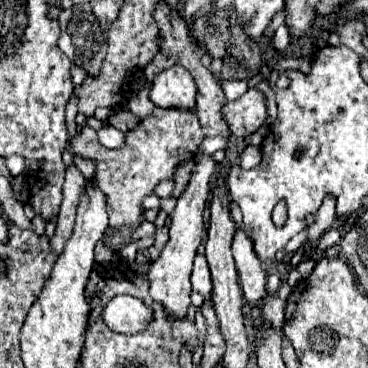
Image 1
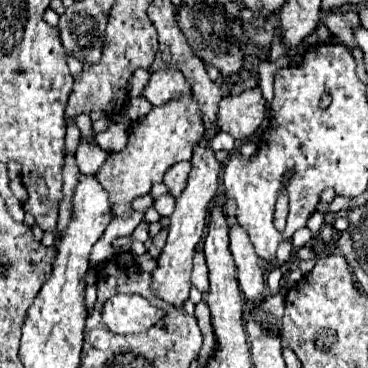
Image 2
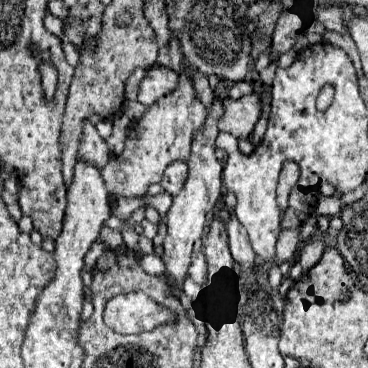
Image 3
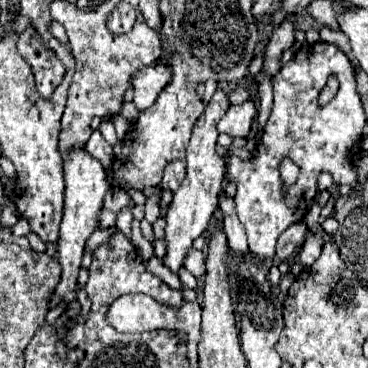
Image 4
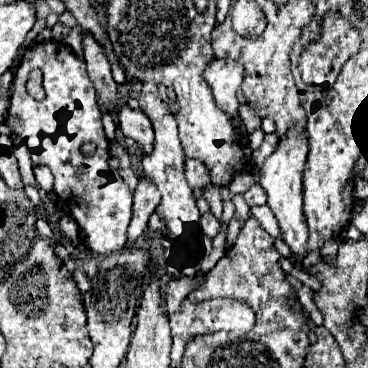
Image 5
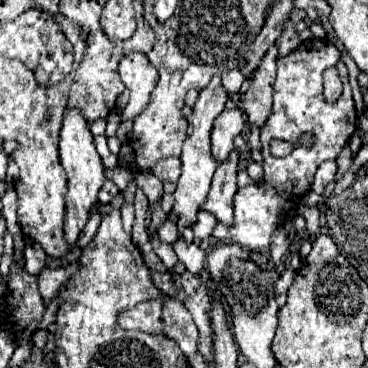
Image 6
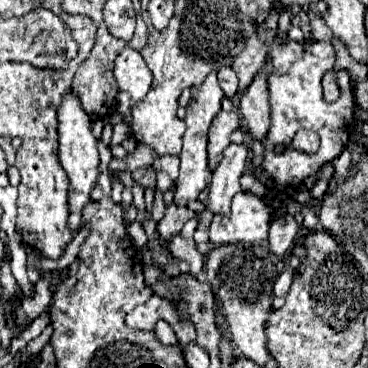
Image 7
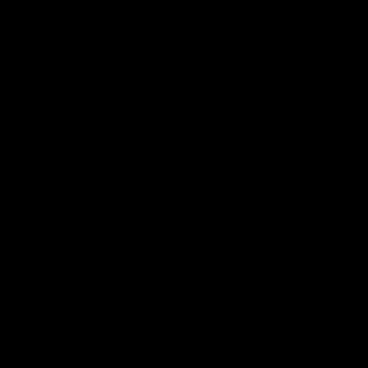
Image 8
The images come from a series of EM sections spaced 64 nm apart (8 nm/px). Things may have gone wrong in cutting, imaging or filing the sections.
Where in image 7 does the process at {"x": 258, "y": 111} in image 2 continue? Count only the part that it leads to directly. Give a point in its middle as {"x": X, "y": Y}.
{"x": 226, "y": 123}

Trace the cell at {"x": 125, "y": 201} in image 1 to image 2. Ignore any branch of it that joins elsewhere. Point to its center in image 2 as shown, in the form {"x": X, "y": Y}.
{"x": 168, "y": 136}

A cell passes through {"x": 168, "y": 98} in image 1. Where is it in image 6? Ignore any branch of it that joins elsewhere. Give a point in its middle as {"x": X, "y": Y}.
{"x": 136, "y": 74}

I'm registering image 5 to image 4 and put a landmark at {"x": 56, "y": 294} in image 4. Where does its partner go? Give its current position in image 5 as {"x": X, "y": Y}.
{"x": 311, "y": 294}

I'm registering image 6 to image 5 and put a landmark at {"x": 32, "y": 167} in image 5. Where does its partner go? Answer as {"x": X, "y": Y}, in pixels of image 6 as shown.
{"x": 335, "y": 167}

